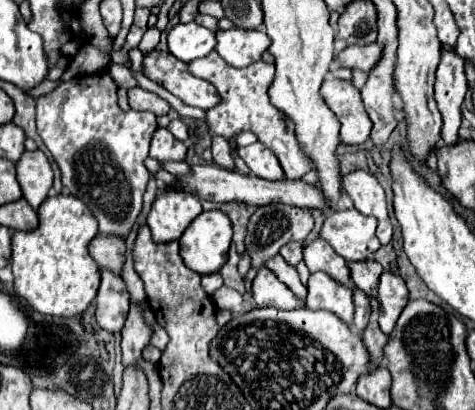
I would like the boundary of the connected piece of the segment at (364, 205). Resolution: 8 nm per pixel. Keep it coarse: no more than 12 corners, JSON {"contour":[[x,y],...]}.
{"contour":[[353,170],[343,186],[361,214],[379,220],[377,238],[391,240],[385,192],[377,178]]}

